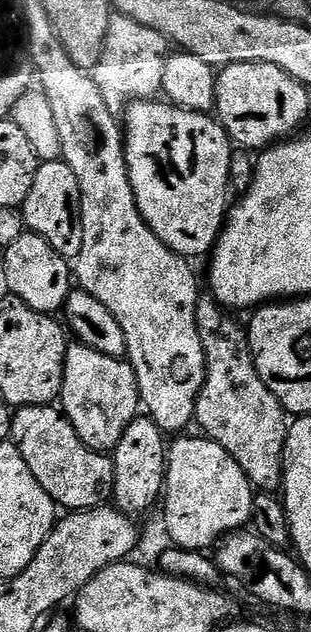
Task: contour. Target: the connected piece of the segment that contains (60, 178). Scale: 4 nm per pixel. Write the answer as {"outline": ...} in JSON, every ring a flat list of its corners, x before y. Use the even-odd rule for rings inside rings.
{"outline":[[62,160,44,162,33,180,33,192,21,208,24,227,30,233,41,236,62,258,78,259,83,243,83,221,81,220,81,188,73,168]]}

